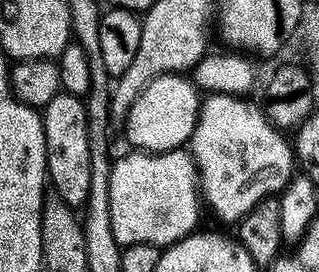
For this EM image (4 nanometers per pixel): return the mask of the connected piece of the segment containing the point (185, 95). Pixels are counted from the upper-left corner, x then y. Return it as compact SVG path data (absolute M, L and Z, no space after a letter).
M172 74L157 78L139 95L137 102L133 102L127 115L125 131L130 147L145 152L173 152L182 149L190 141L199 120L200 105L200 89L186 75Z

